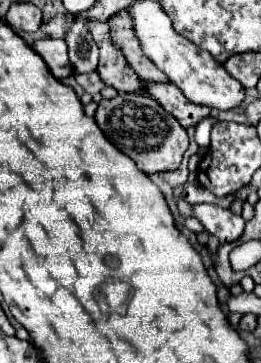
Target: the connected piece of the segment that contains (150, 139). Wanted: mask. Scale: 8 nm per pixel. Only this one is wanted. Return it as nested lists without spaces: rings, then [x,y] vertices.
[[[117,94],[111,100],[101,100],[95,112],[95,122],[103,130],[103,134],[123,152],[127,154],[139,170],[145,174],[177,170],[183,154],[189,146],[187,130],[179,126],[177,118],[163,110],[159,102],[151,96],[141,94]]]

